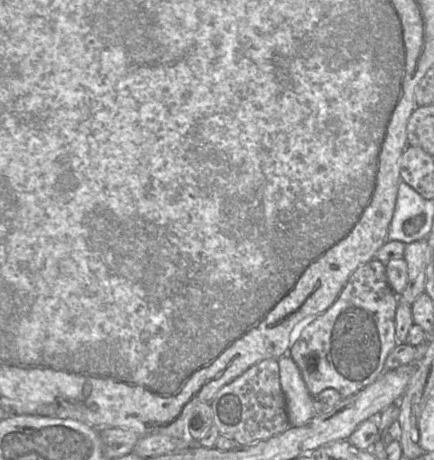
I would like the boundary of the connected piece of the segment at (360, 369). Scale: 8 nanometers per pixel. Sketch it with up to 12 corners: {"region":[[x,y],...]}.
{"region":[[374,258],[288,352],[312,396],[349,397],[397,345]]}

